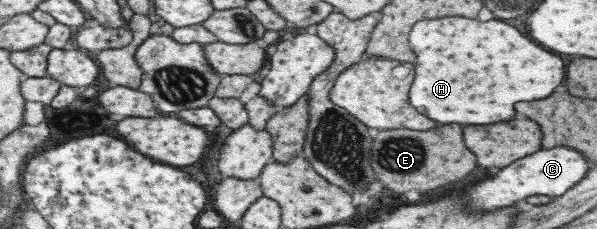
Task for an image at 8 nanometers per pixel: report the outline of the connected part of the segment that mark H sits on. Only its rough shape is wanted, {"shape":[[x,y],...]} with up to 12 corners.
{"shape":[[422,19],[410,105],[488,125],[544,99],[560,57],[502,21]]}

